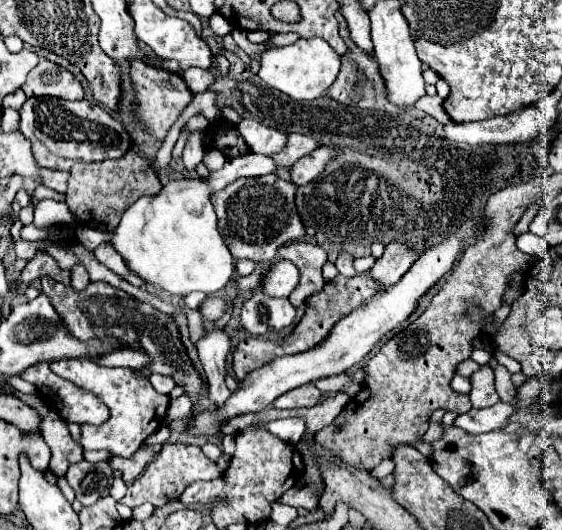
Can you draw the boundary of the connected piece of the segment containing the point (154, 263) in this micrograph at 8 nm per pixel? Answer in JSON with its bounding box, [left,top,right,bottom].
[81,152,279,296]

